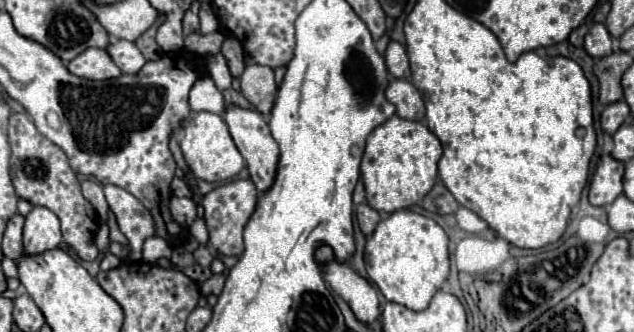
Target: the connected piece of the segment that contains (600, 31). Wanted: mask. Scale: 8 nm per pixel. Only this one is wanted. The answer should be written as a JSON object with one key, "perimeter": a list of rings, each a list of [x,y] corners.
{"perimeter":[[[605,24],[591,26],[591,30],[585,36],[585,50],[593,58],[601,58],[601,56],[607,56],[609,52],[613,52],[613,38],[609,36]]]}

